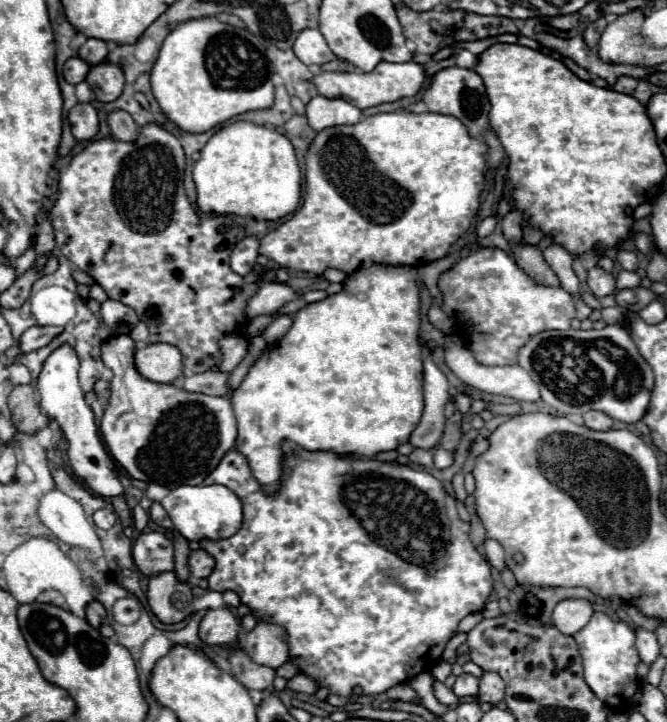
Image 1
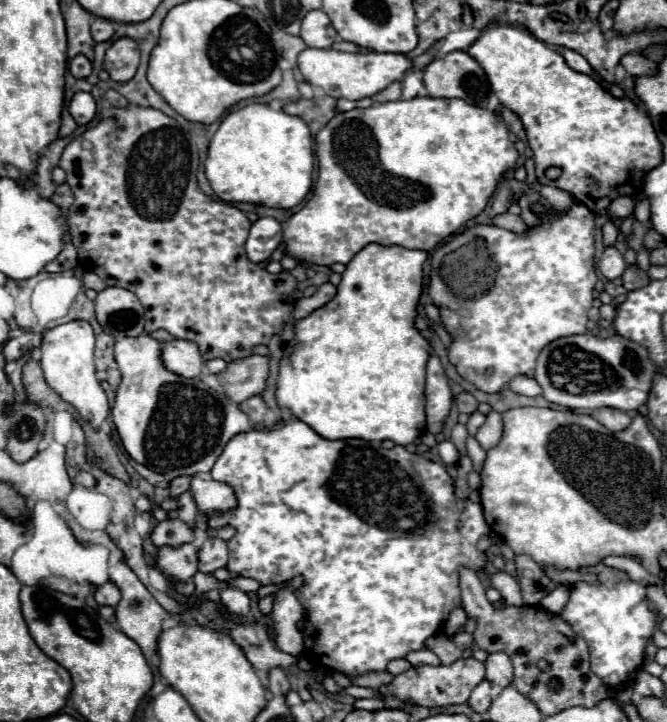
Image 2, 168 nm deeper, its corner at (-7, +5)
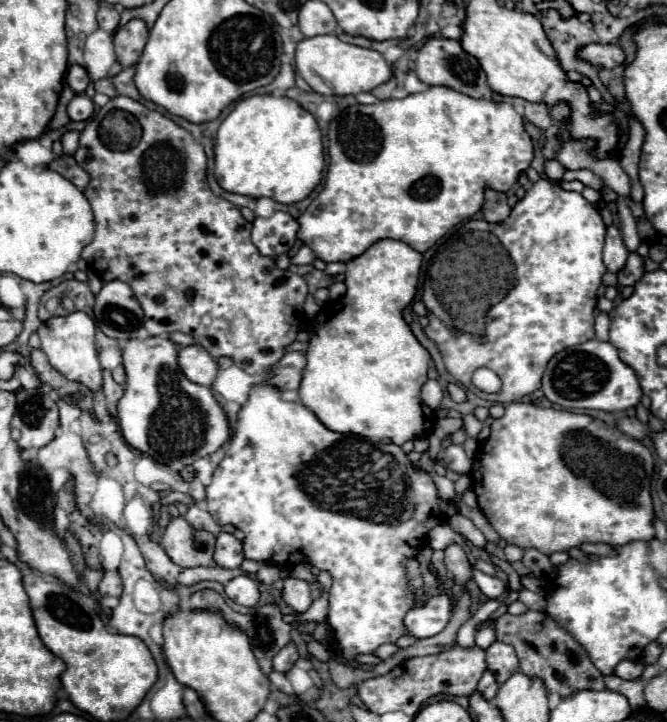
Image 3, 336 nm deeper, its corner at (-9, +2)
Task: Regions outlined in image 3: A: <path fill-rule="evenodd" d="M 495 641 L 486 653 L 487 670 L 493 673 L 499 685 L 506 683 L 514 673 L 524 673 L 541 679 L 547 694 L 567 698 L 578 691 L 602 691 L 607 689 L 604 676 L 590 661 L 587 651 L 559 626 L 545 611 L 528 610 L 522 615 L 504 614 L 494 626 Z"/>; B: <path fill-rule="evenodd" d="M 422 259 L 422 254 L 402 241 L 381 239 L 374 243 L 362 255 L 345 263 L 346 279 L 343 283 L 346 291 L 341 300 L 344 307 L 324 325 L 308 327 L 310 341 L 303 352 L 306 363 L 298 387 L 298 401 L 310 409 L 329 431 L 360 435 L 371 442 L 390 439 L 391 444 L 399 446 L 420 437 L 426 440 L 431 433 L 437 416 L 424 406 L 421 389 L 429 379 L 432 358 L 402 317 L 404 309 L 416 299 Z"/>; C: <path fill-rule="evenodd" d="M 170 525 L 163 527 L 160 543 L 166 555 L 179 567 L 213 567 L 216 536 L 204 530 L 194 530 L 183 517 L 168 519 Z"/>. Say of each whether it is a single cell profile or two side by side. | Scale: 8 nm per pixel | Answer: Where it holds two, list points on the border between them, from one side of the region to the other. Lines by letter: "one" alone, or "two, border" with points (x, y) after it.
A: two, border (495, 641), (505, 642), (513, 649), (517, 658), (518, 671)
B: one
C: one

